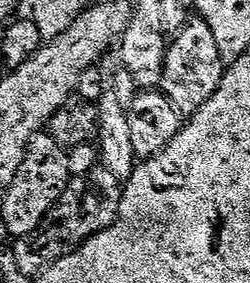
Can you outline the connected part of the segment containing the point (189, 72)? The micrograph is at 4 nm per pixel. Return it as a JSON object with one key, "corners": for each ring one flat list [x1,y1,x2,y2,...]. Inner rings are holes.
{"corners":[[192,18,185,27,170,37,165,64,163,66,163,82,161,91,168,102,184,117,194,116,221,86,221,78,225,65,221,58,221,50,217,50,217,42,213,38,213,30,204,20]]}

